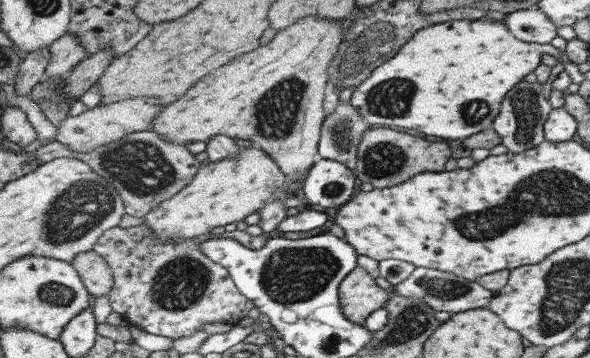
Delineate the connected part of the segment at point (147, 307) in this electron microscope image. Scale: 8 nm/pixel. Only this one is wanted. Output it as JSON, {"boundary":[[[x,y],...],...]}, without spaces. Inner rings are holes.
{"boundary":[[[145,222],[138,226],[114,227],[107,230],[99,238],[94,250],[108,261],[115,274],[115,286],[108,294],[111,298],[113,312],[120,313],[127,322],[140,326],[145,332],[166,336],[172,340],[192,336],[195,332],[202,331],[204,324],[219,322],[236,326],[256,306],[252,300],[240,292],[229,270],[199,249],[199,244],[202,242],[220,239],[222,236],[231,236],[244,246],[256,250],[264,248],[269,239],[263,234],[250,236],[244,230],[235,229],[230,234],[228,232],[222,235],[206,233],[178,243],[166,244],[157,241],[157,234]]]}

